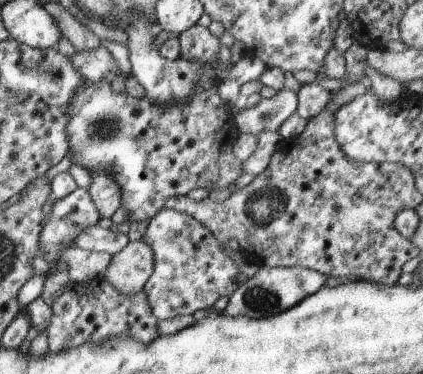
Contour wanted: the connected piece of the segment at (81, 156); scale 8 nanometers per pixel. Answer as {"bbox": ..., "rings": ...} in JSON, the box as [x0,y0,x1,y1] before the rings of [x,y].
{"bbox":[64,80,242,222],"rings":[[[85,80],[74,96],[70,96],[68,104],[68,120],[64,128],[68,135],[67,153],[71,157],[71,164],[80,165],[88,174],[102,171],[116,182],[121,193],[120,207],[129,212],[129,222],[150,220],[168,198],[187,195],[190,190],[197,188],[208,192],[224,189],[242,174],[242,162],[231,152],[231,145],[238,134],[232,120],[234,111],[235,107],[219,98],[216,86],[210,90],[196,88],[188,103],[160,107],[152,105],[146,96],[135,99],[125,93],[114,94],[110,91],[110,85],[103,81],[92,83]]]}

